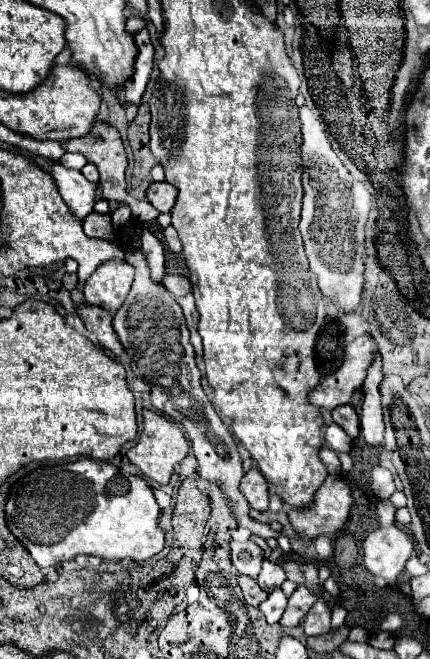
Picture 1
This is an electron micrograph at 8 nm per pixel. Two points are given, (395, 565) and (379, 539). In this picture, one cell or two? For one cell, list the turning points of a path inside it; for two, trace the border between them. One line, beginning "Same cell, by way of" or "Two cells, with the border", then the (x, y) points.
Same cell, by way of (386, 552)

